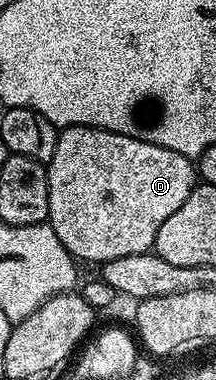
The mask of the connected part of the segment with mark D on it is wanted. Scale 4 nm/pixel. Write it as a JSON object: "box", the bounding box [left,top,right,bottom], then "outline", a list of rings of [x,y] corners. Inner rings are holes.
{"box":[46,124,198,266],"outline":[[[75,124],[57,135],[54,154],[46,167],[50,194],[47,223],[52,225],[54,234],[58,234],[58,242],[66,246],[73,258],[80,262],[89,260],[94,266],[127,255],[152,252],[158,226],[162,226],[162,222],[190,198],[198,183],[197,169],[189,157],[166,150],[166,146],[154,146],[110,130],[87,128],[85,124]]]}

